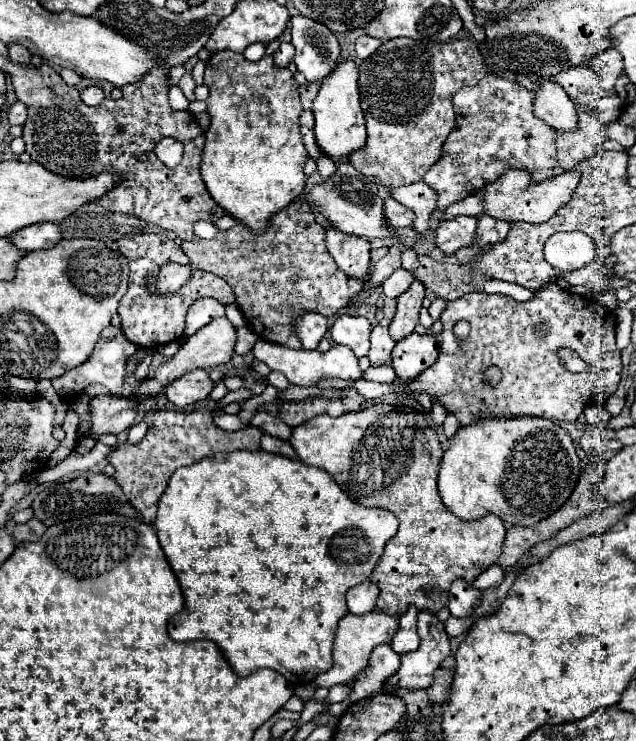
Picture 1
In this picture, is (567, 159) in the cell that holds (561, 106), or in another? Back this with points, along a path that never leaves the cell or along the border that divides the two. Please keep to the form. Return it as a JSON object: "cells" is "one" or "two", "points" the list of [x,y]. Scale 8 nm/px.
{"cells":"two","points":[[556,130],[572,132],[573,129],[578,128],[578,113],[576,110],[576,105]]}

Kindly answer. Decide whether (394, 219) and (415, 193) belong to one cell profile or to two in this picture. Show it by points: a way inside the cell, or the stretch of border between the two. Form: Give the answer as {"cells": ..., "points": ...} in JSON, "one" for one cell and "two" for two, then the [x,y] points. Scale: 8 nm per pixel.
{"cells":"two","points":[[391,196],[395,201],[415,212],[415,222],[412,227]]}

